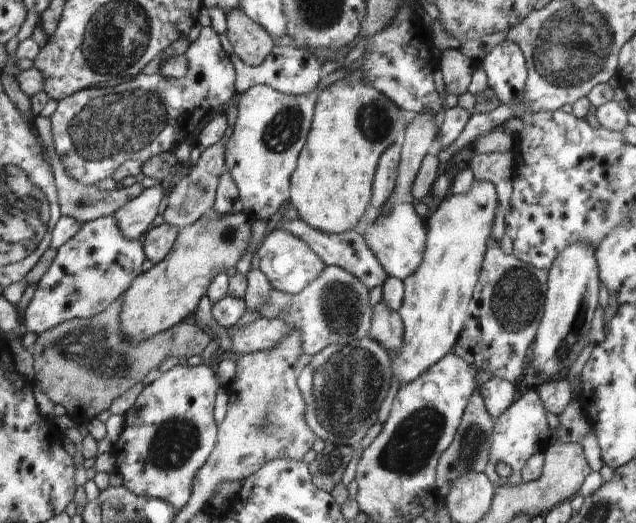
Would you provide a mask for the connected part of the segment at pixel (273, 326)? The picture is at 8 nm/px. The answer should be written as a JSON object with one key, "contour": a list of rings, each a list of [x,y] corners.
{"contour":[[[262,316],[246,328],[240,328],[232,336],[232,351],[236,354],[266,352],[276,348],[288,334],[291,328],[282,319],[272,319]]]}

